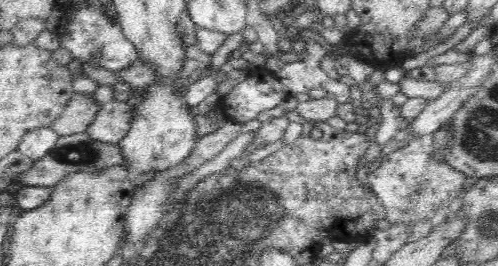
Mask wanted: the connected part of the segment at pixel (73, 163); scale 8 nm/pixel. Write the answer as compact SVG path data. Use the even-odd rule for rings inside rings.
M85 131L80 134L60 136L55 147L47 155L34 161L31 169L18 177L19 182L25 186L53 187L53 185L59 183L69 173L75 173L75 171L90 171L95 173L95 171L103 171L103 169L113 167L113 165L125 166L123 150L119 148L118 144L108 144L93 140Z

